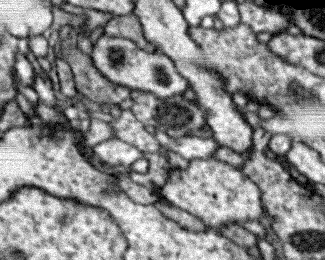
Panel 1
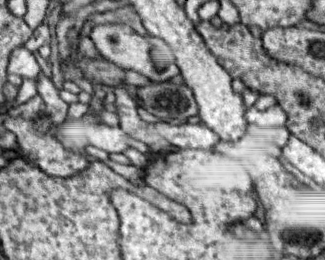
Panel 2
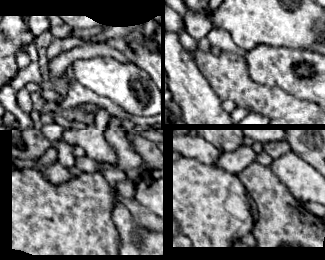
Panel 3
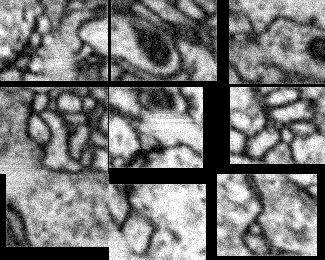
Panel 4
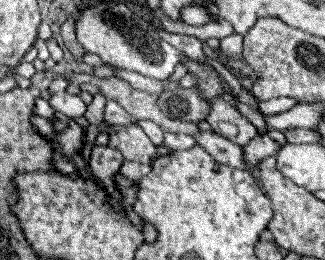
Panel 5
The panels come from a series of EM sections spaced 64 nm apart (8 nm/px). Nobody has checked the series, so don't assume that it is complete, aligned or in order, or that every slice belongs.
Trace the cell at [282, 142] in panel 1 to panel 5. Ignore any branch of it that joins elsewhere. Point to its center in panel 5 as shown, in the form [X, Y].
[294, 136]

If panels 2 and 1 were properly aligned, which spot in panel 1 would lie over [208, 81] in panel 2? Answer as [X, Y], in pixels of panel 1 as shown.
[212, 90]

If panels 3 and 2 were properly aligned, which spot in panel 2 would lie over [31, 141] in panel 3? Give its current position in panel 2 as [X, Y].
[34, 129]

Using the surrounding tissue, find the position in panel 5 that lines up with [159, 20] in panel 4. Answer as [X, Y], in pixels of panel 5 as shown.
[157, 26]

